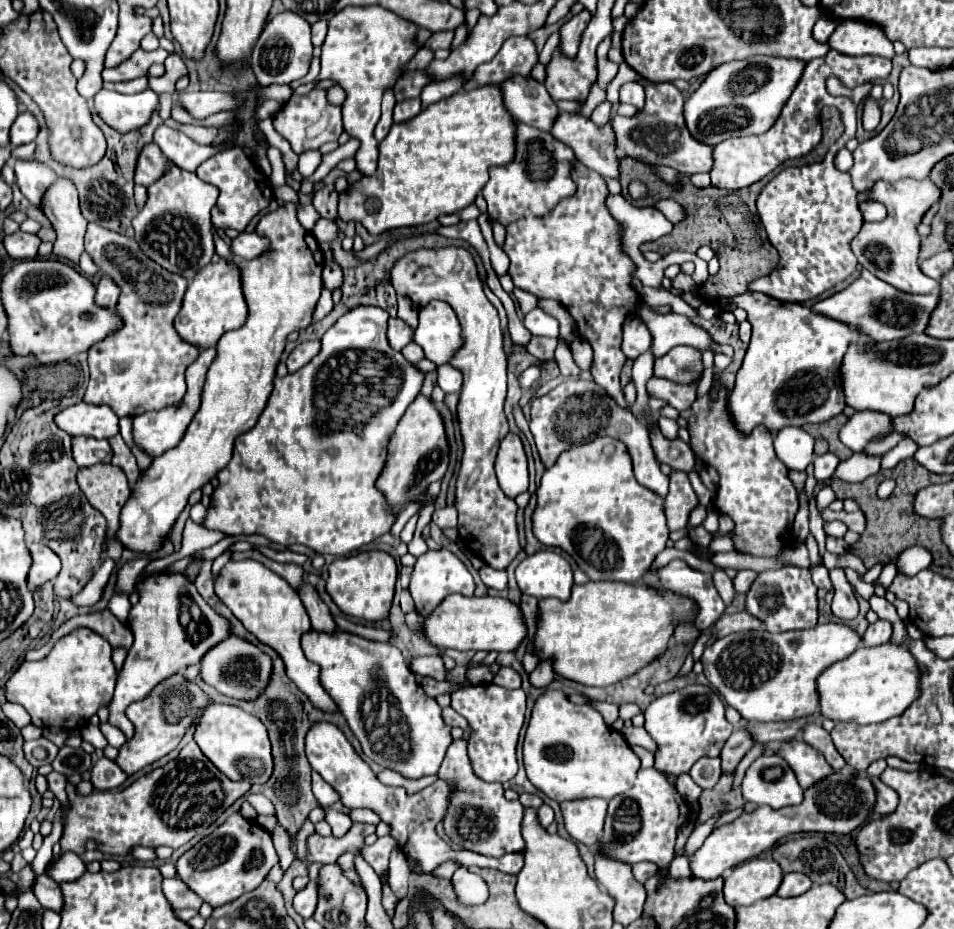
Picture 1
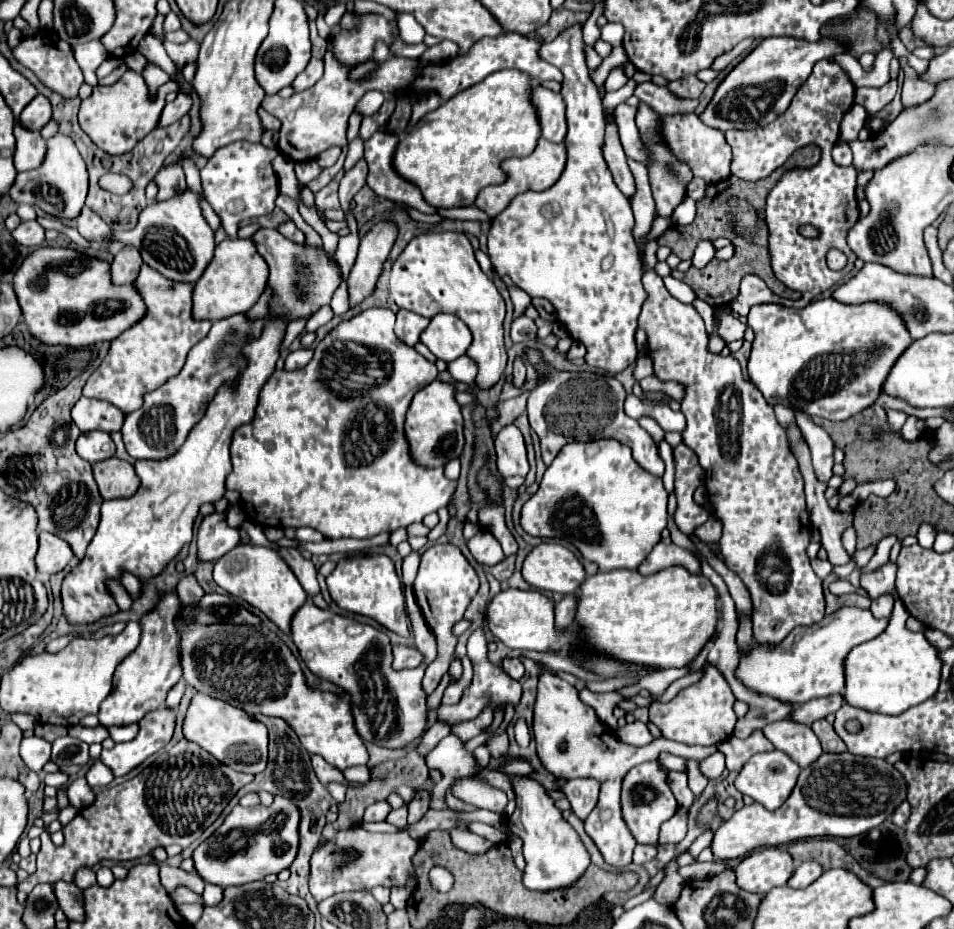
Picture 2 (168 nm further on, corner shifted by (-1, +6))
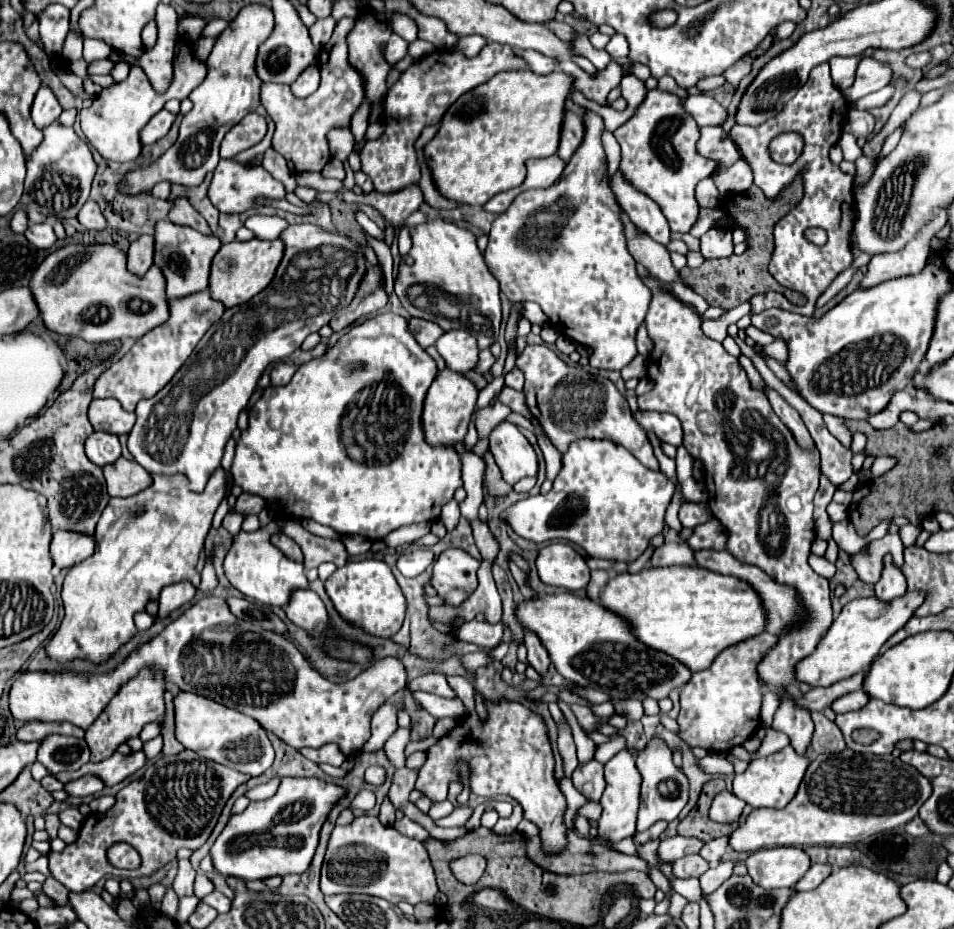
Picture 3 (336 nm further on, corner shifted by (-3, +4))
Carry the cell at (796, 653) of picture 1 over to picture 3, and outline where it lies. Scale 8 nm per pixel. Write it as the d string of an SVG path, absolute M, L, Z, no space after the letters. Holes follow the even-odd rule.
M903 594L891 602L879 602L873 598L851 600L843 606L839 616L833 620L827 634L821 638L819 646L795 664L795 682L805 682L811 688L833 686L839 680L855 676L859 670L869 668L871 660L879 654L881 646L905 626L905 622L913 616L915 606L921 606L923 594Z

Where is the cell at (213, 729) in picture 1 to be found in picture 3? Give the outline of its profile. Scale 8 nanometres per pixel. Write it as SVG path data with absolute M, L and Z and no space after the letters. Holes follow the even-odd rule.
M179 692L173 698L173 704L175 704L175 736L185 748L201 754L203 758L209 758L213 762L219 762L227 768L251 776L261 776L267 768L271 768L275 752L267 738L267 730L259 726L255 718L247 718L241 712L235 712L219 702L211 702L209 698L191 692Z

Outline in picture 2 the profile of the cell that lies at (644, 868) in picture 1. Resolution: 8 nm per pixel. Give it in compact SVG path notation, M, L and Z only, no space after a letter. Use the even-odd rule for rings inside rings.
M637 844L635 852L633 852L633 862L635 864L645 864L649 860L653 860L657 854L657 848L653 848L651 844Z

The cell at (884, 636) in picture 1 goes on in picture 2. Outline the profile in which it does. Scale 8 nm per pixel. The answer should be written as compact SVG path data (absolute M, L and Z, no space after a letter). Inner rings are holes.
M893 592L885 594L885 596L873 598L873 602L871 602L873 616L877 616L877 618L889 618L891 610L893 610Z

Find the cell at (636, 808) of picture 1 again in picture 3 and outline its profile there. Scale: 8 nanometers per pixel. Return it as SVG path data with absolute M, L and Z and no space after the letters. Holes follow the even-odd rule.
M651 740L639 754L637 754L637 770L643 778L641 782L641 798L639 798L639 816L637 816L637 832L645 832L655 822L665 820L671 822L679 816L683 806L687 804L687 776L675 768L671 760L671 750L663 740Z

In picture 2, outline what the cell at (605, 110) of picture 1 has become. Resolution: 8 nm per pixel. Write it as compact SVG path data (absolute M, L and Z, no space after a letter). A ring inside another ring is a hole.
M603 2L594 5L593 11L582 28L583 41L587 45L594 46L600 38L600 29L597 25L598 18L603 14Z

